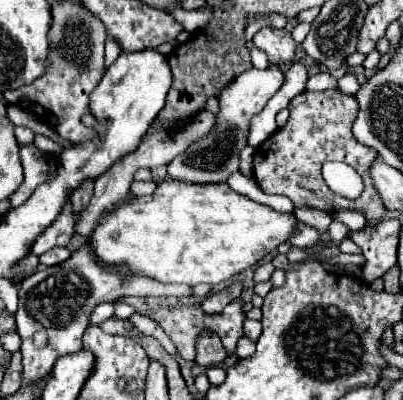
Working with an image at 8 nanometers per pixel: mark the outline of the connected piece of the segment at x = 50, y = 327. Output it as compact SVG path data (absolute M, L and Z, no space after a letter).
M84 246L66 262L44 268L26 276L18 286L20 306L16 312L16 332L22 338L24 384L36 382L50 372L58 356L82 350L82 334L88 328L92 310L102 302L116 302L122 296L192 296L192 288L184 284L162 284L146 276L130 276L122 280L118 274L100 268Z

